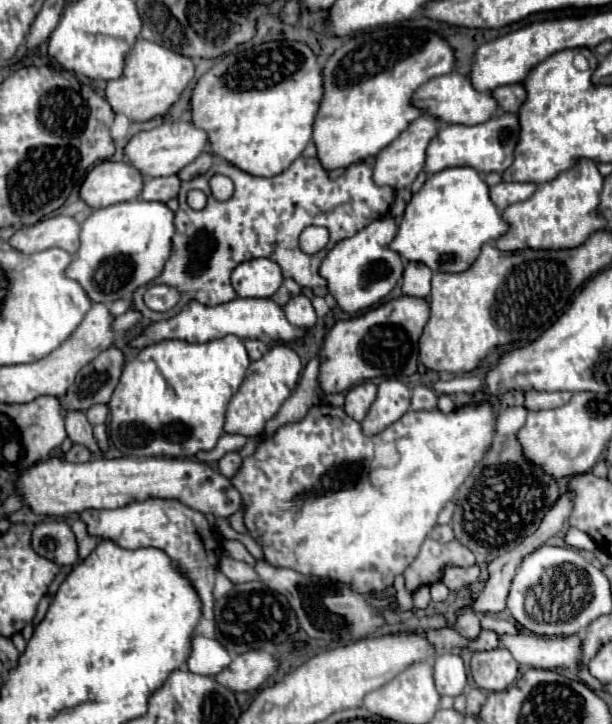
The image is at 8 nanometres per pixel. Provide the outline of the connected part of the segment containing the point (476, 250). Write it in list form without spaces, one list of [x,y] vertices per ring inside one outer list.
[[[452,167],[452,169],[444,169],[440,173],[430,175],[422,185],[422,189],[416,195],[412,195],[402,215],[398,233],[390,243],[390,249],[396,251],[406,261],[426,263],[426,267],[430,267],[432,271],[462,273],[476,261],[476,257],[480,255],[480,247],[486,241],[498,239],[506,229],[508,225],[504,223],[500,209],[490,201],[488,185],[484,183],[482,175],[476,173],[472,167]]]

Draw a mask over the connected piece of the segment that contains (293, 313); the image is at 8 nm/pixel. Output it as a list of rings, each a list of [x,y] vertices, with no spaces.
[[[296,295],[294,299],[290,299],[290,303],[284,305],[284,311],[286,311],[286,319],[302,331],[308,331],[316,323],[316,313],[312,309],[312,303],[304,295]]]

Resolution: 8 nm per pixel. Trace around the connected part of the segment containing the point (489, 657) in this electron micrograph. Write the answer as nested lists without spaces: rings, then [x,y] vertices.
[[[498,647],[494,651],[476,651],[472,655],[470,671],[480,689],[504,691],[518,677],[518,663],[510,651]]]

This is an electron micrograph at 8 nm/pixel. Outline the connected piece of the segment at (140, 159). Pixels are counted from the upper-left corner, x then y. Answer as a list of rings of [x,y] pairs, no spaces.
[[[164,123],[152,131],[136,133],[124,147],[124,157],[132,167],[138,167],[144,177],[166,177],[176,175],[182,167],[192,163],[202,151],[206,151],[208,141],[202,129],[196,129],[192,123]]]

